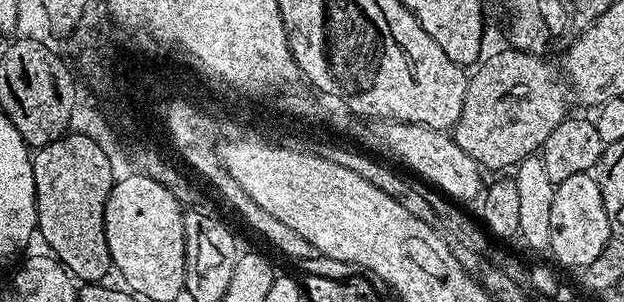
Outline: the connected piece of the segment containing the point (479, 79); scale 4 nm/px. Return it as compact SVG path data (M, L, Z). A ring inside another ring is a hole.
M503 48L500 54L486 58L478 63L479 71L475 75L470 75L465 92L465 104L461 104L461 116L453 127L453 137L461 152L465 152L465 156L473 156L475 163L484 171L503 172L506 171L503 170L506 166L518 167L519 163L542 151L549 132L553 132L553 128L557 128L557 124L561 124L563 119L568 117L569 90L560 71L558 74L547 63L546 57Z

